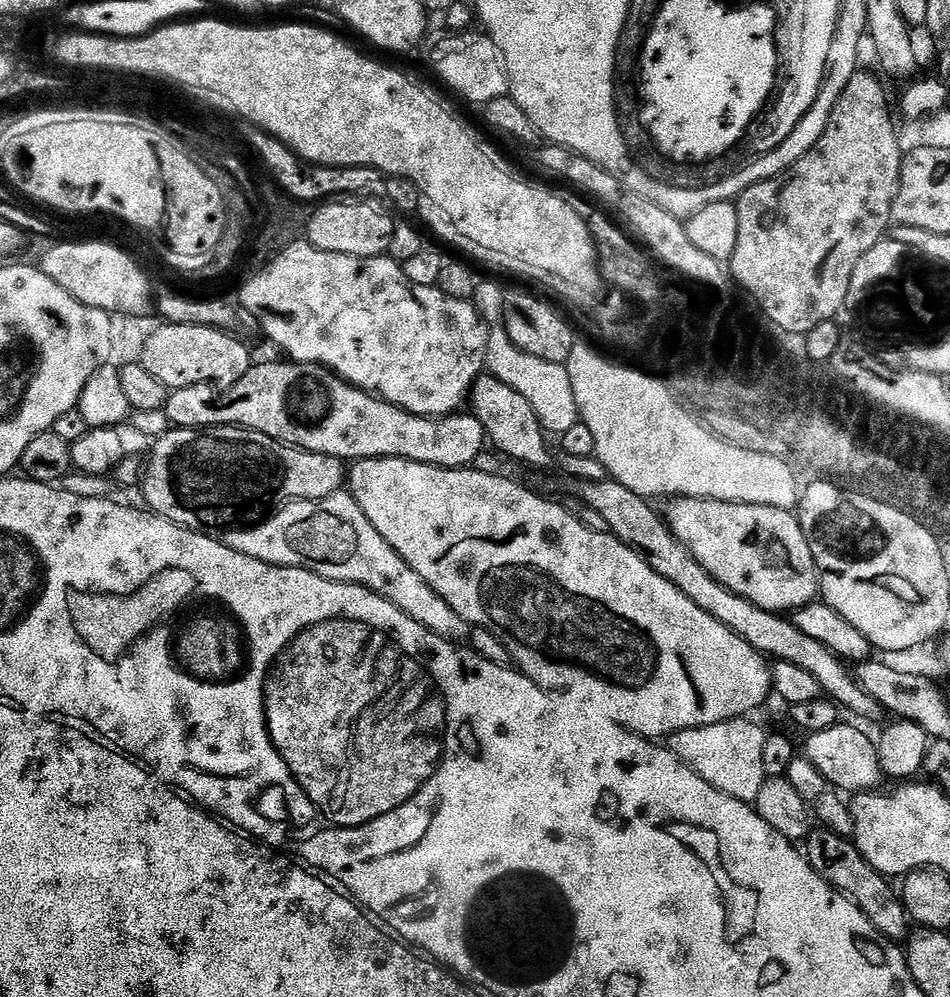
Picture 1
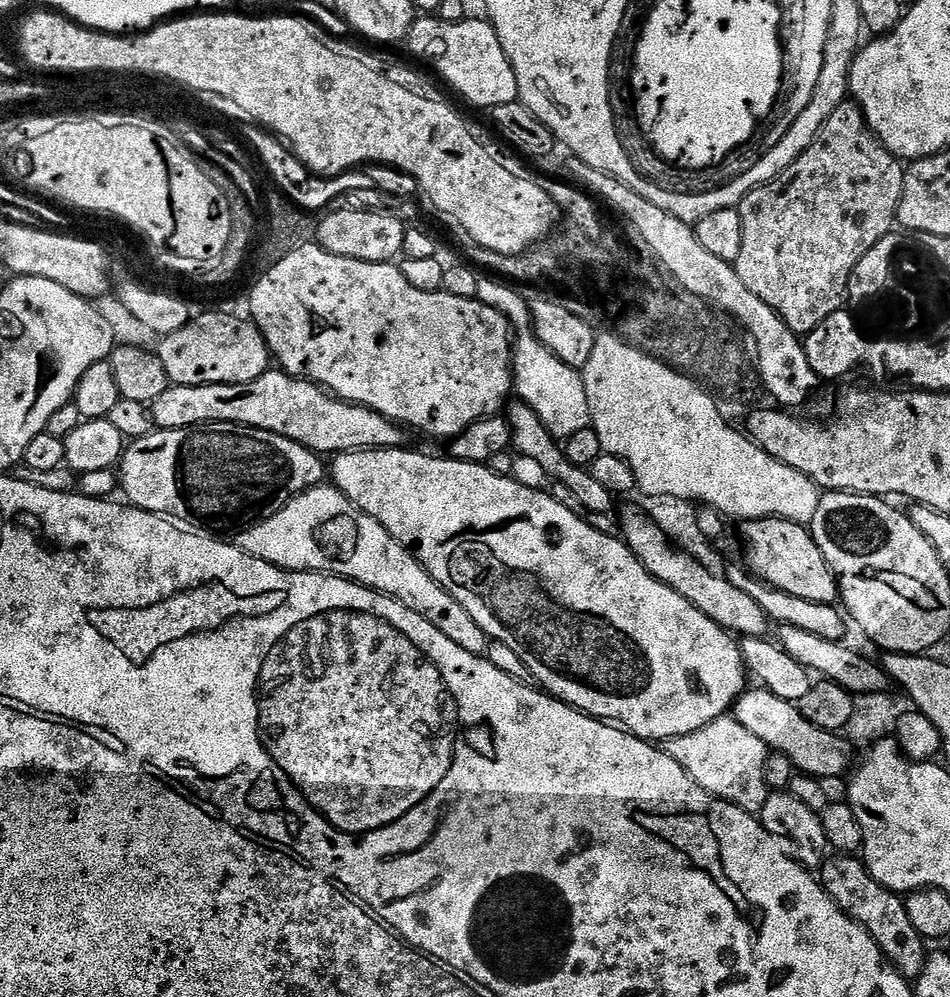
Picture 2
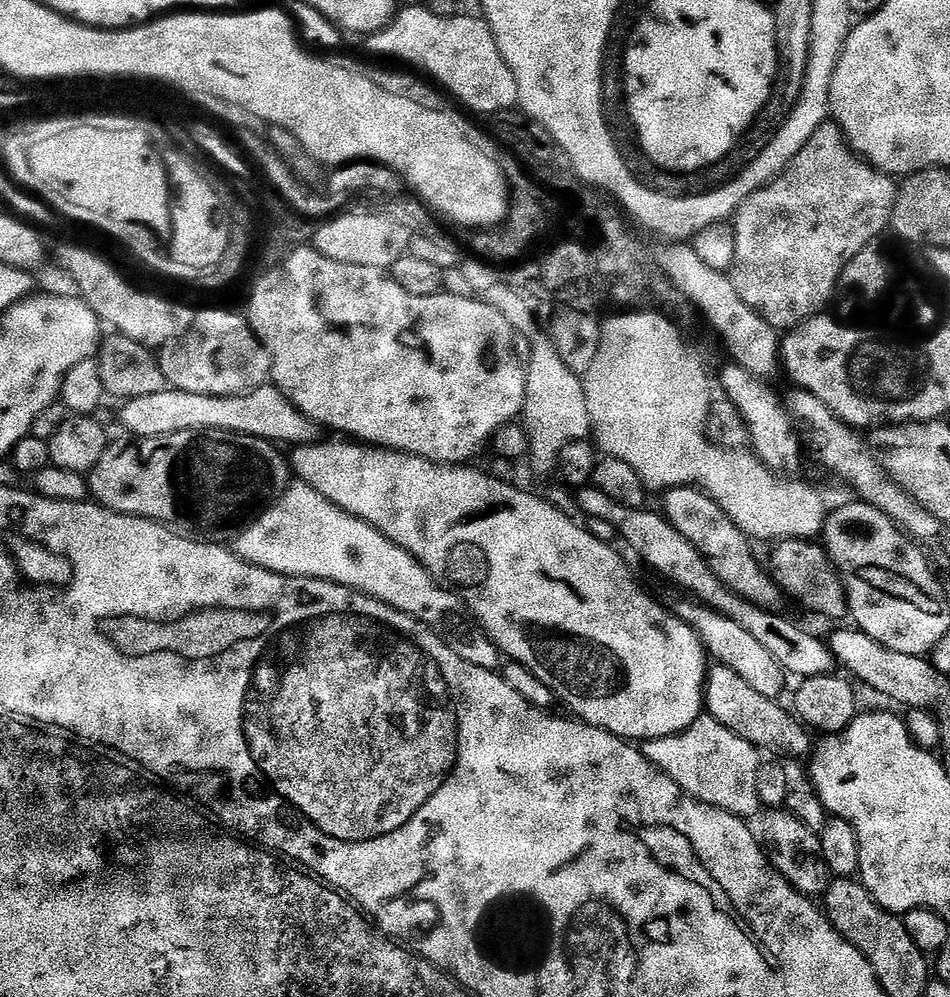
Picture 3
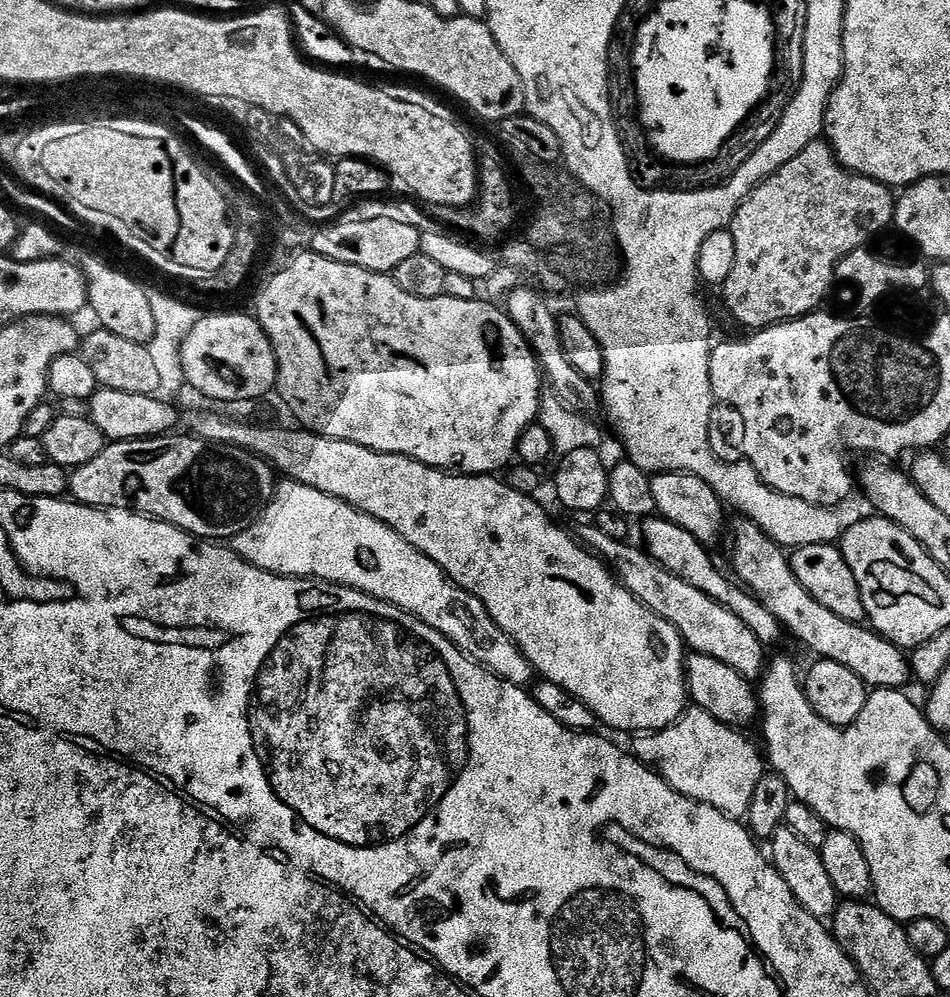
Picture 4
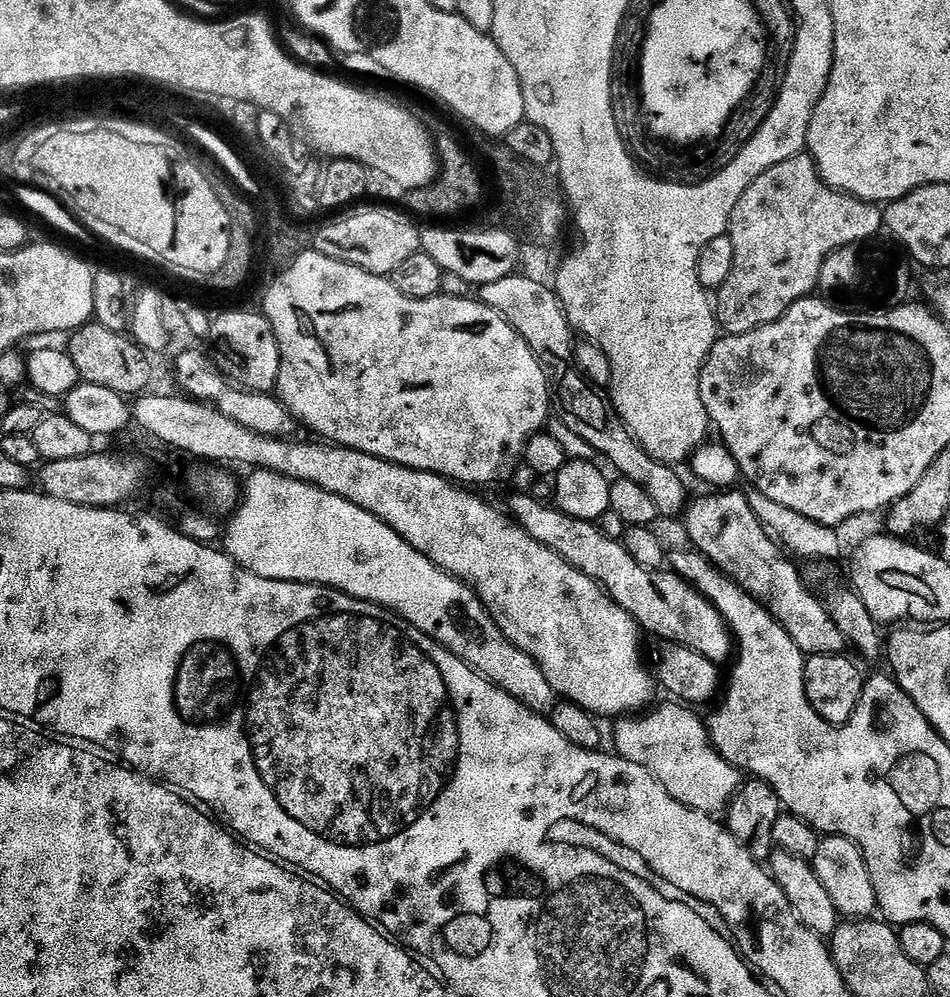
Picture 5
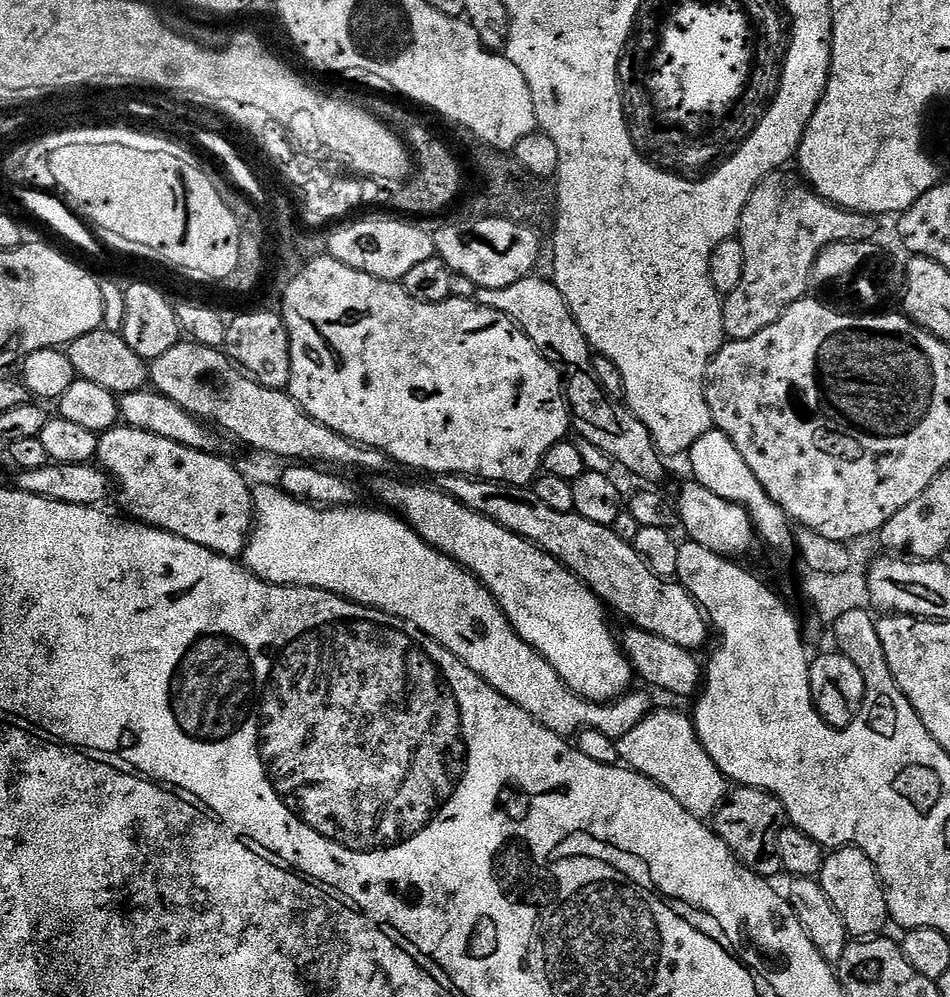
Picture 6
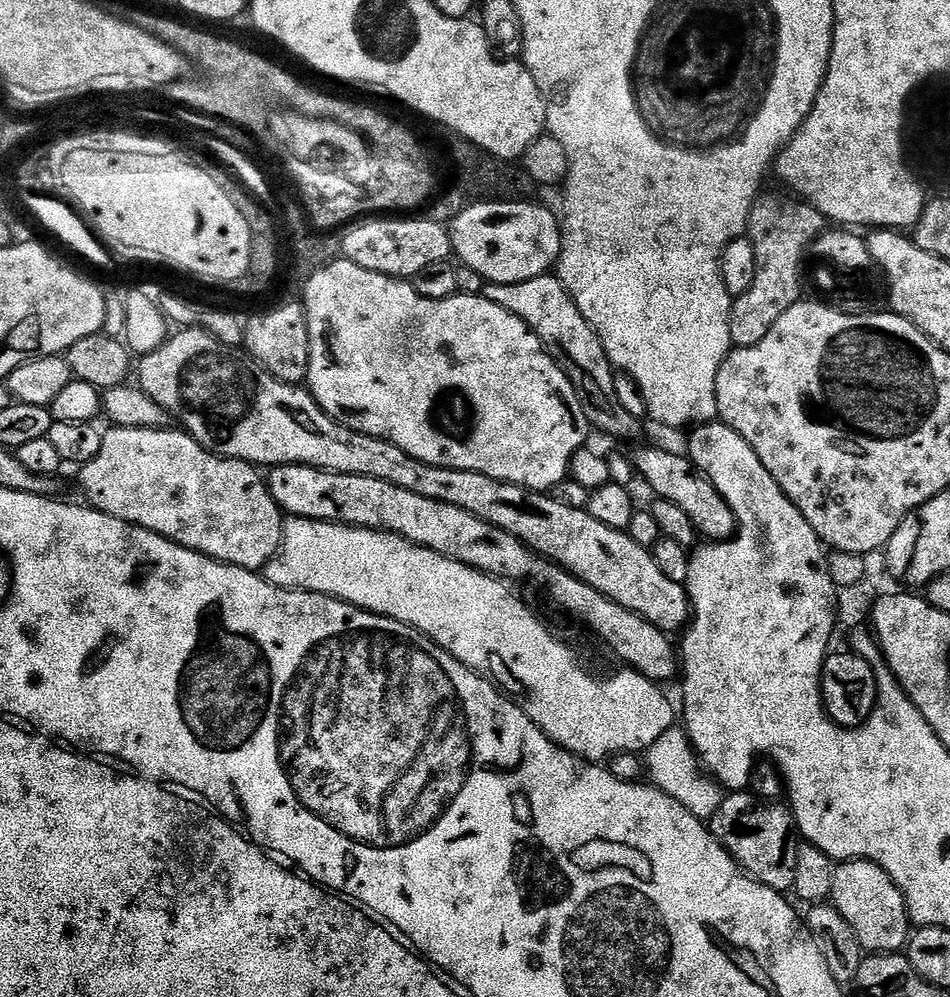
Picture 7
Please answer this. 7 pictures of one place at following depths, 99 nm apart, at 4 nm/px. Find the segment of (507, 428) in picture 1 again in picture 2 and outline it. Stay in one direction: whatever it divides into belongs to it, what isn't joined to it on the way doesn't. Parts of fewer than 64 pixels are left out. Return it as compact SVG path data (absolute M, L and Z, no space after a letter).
M523 402L515 403L516 404L509 403L506 408L506 419L509 428L512 429L511 447L515 449L517 453L520 451L526 459L533 460L533 462L549 476L549 481L557 484L565 484L570 490L570 494L574 494L574 498L578 498L580 507L585 513L611 513L613 511L612 501L614 500L606 487L591 477L588 468L575 468L572 463L564 457L563 447L561 447L556 438L549 434L546 428L542 426L542 422L538 416L530 410L528 404Z

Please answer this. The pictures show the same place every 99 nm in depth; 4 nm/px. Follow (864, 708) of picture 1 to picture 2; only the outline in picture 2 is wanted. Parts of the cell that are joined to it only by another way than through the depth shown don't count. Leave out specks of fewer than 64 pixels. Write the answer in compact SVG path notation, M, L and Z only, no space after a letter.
M639 506L621 510L620 516L618 515L618 532L628 545L628 549L638 558L638 562L642 562L642 566L649 574L658 578L658 582L670 586L670 590L682 594L682 598L686 598L690 606L706 614L706 618L710 618L725 632L740 638L746 636L764 638L769 635L768 615L762 610L762 606L758 606L758 602L754 602L754 598L750 598L750 594L738 590L738 586L729 582L727 575L714 577L700 562L680 551Z

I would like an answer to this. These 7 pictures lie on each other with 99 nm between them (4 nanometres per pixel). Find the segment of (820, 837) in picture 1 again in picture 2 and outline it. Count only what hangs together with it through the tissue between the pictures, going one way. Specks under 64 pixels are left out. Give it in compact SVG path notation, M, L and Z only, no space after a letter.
M850 854L827 857L820 867L820 881L835 904L872 935L889 964L905 980L915 981L924 968L926 941L918 934L918 930L914 930L914 922L910 922L910 914L906 914L904 900L897 893L883 887L869 874L867 865Z

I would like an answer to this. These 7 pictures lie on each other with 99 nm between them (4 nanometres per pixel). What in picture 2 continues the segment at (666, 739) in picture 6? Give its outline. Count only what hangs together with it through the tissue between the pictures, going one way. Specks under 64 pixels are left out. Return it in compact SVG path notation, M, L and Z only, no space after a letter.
M731 715L719 716L714 722L685 736L665 740L662 747L711 796L716 796L727 804L736 804L753 814L759 814L762 810L770 791L764 777L770 749L764 745L762 738L750 734L750 730L746 730L746 726L742 726Z

